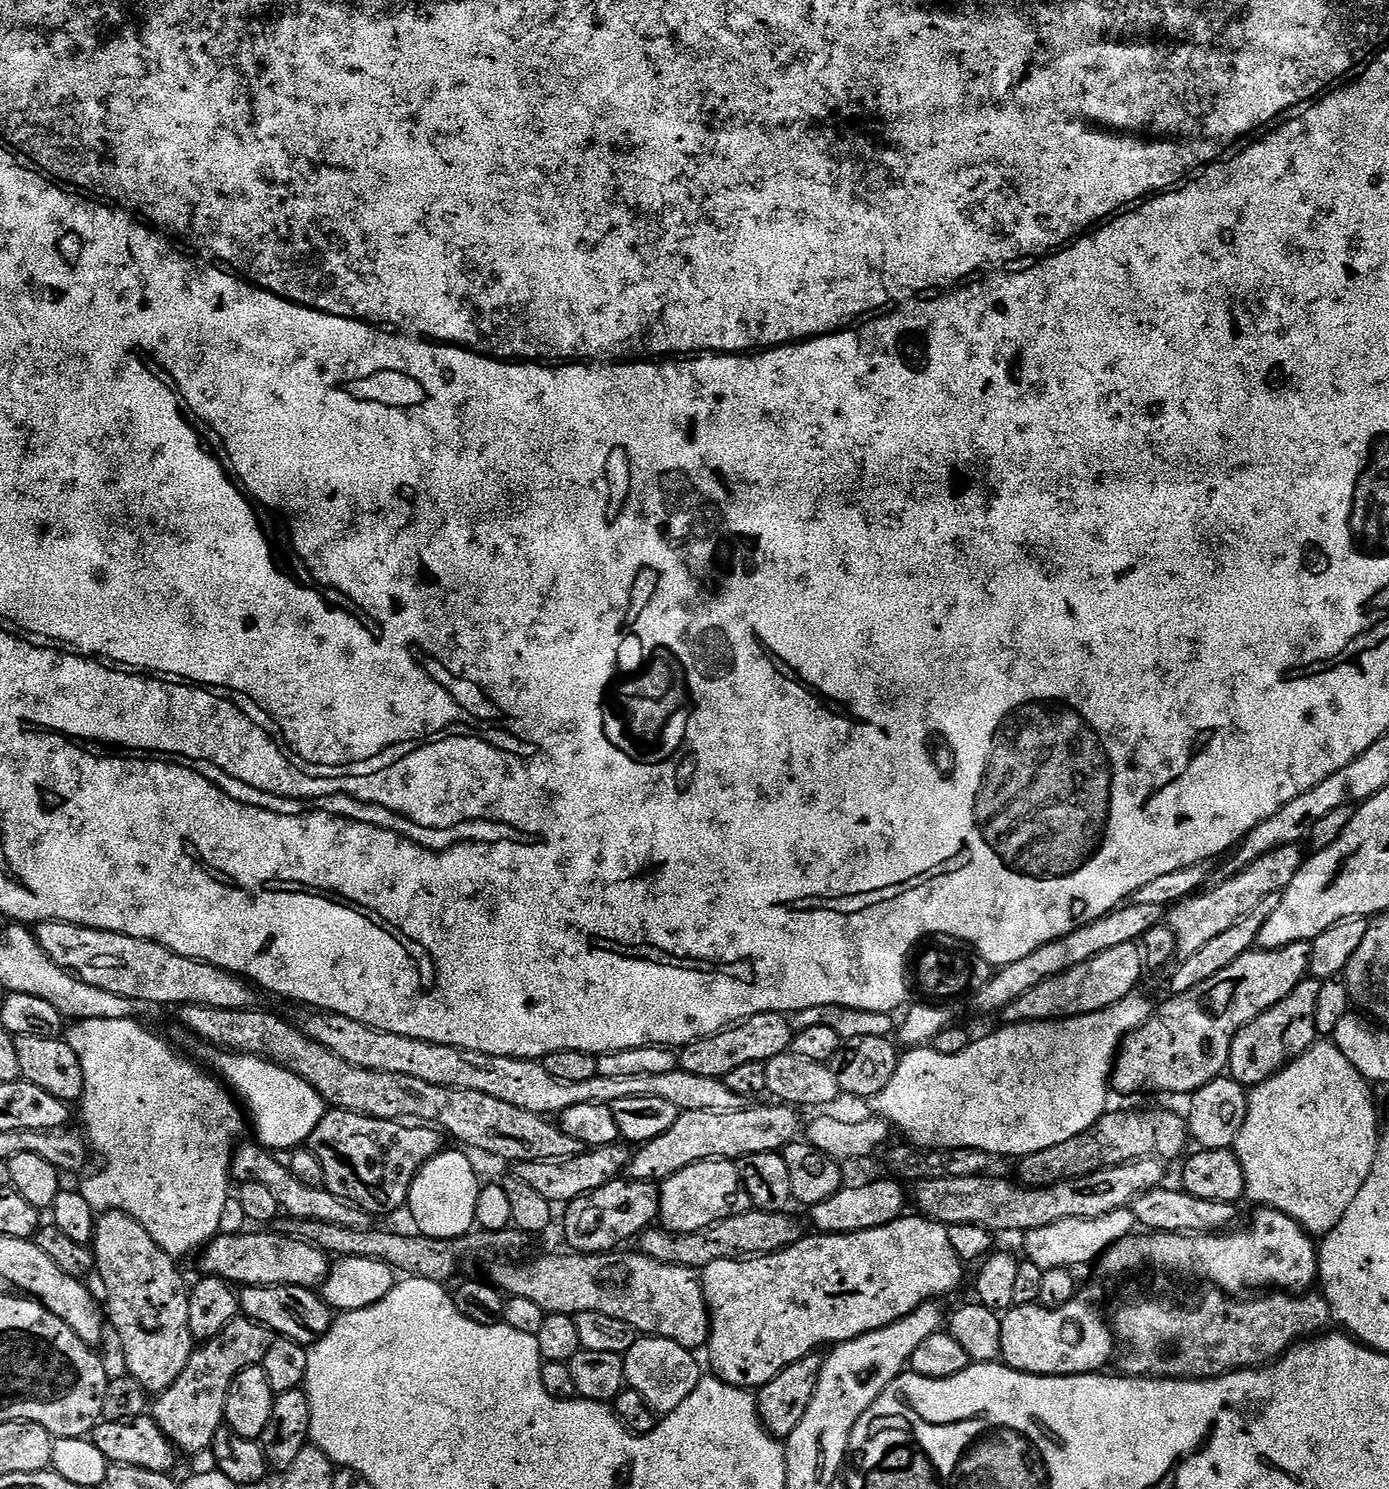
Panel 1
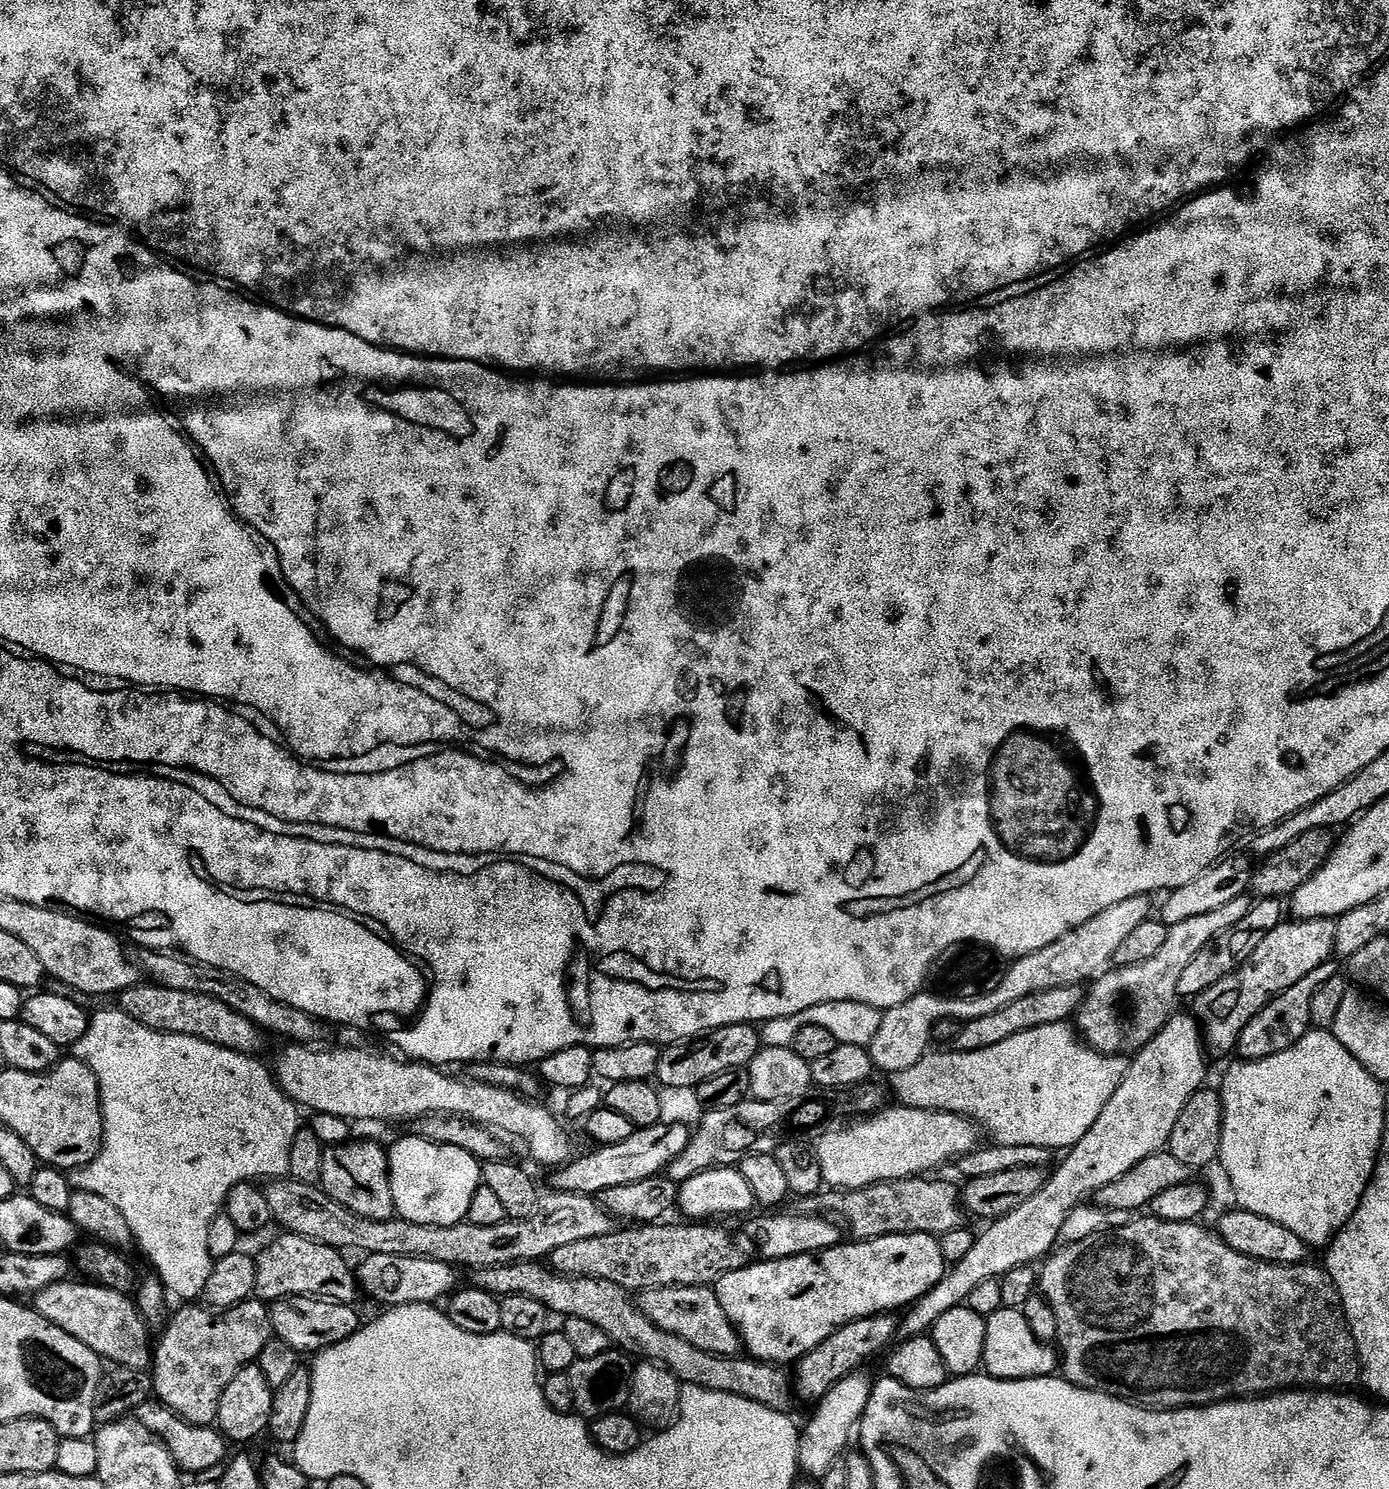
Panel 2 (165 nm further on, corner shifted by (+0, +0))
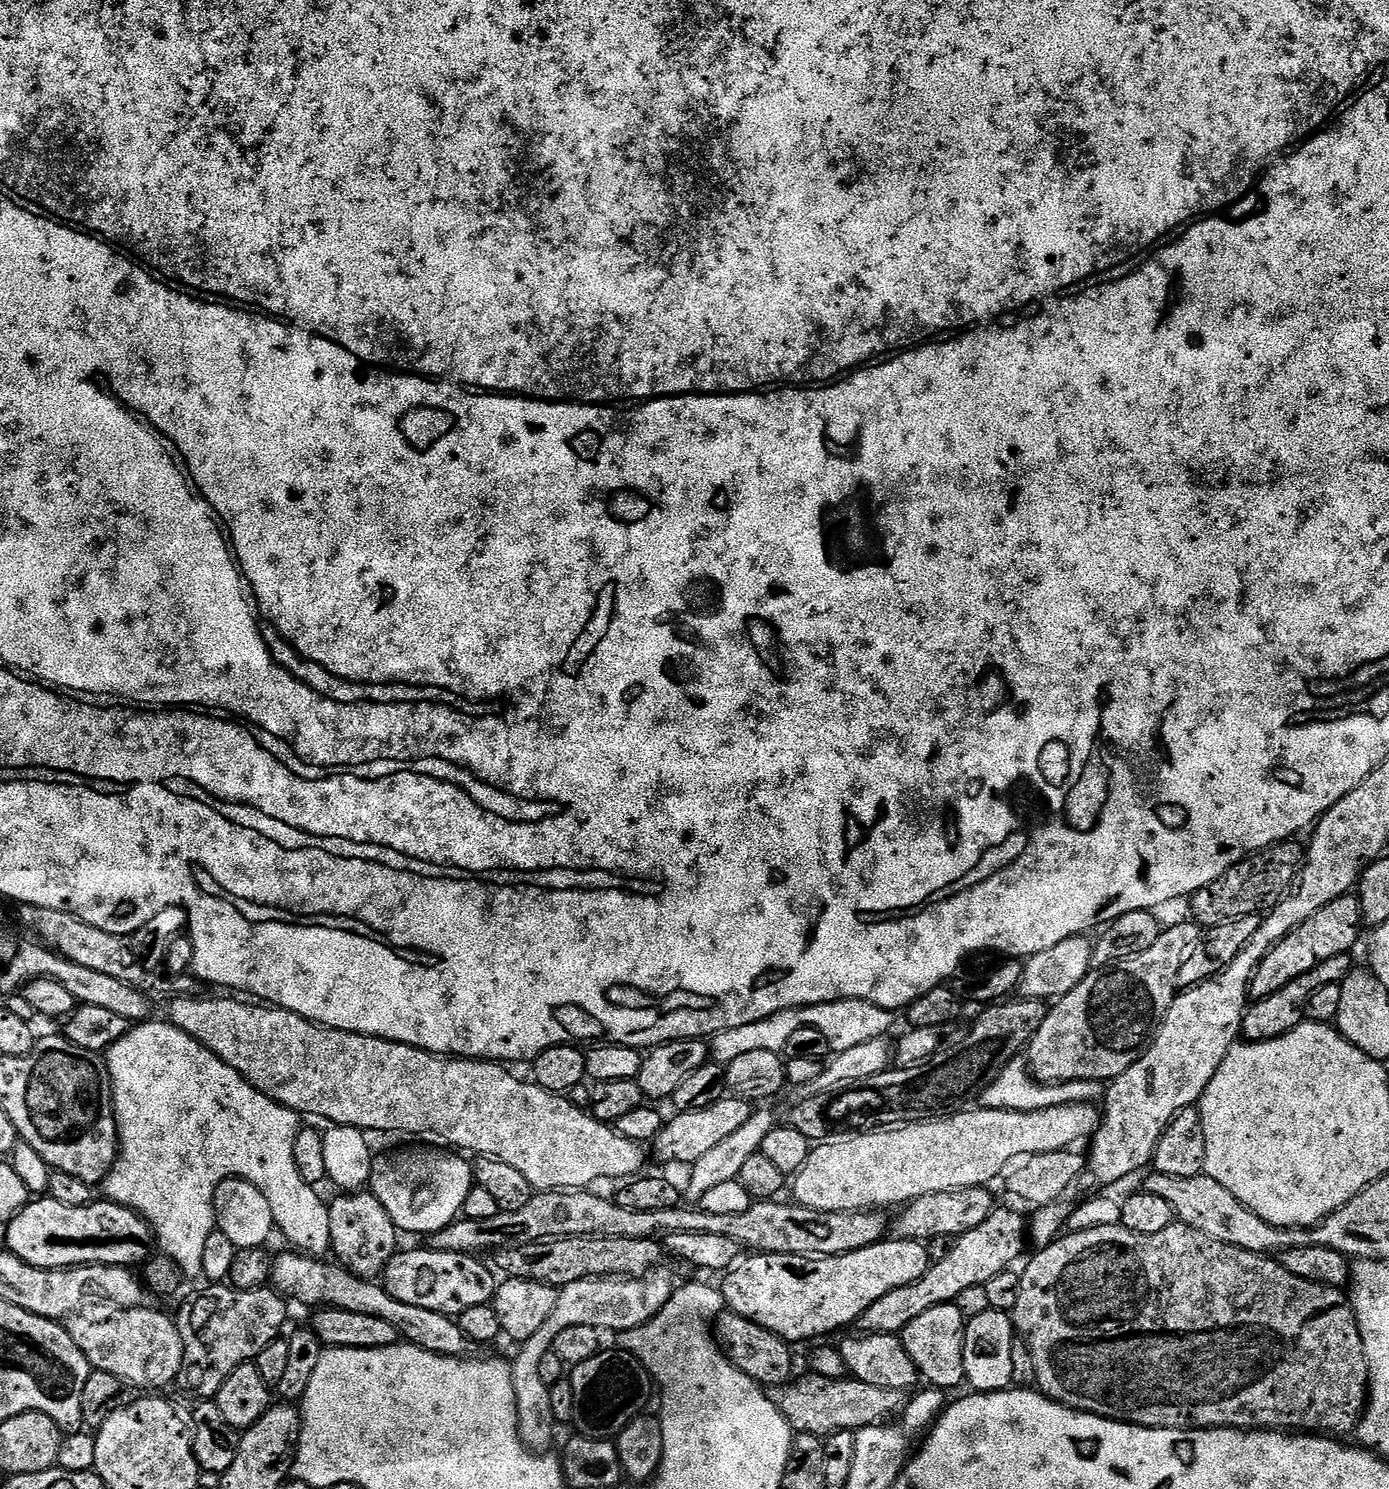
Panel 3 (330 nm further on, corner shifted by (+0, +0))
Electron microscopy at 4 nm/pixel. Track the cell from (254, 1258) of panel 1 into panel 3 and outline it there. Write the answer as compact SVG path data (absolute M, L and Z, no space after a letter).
M296 1250L287 1251L280 1257L278 1255L275 1257L270 1284L289 1301L297 1300L300 1304L341 1308L382 1318L400 1331L401 1337L407 1343L418 1346L422 1350L430 1350L430 1354L461 1358L473 1355L472 1341L466 1338L466 1334L462 1334L459 1323L453 1317L442 1314L438 1310L426 1310L422 1306L410 1306L407 1302L398 1302L398 1298L394 1298L379 1283L362 1280L354 1273L347 1272L339 1263L327 1264L327 1259L324 1258L301 1254Z

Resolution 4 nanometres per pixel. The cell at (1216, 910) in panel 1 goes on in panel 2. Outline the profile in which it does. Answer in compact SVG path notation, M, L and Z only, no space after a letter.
M1243 895L1211 914L1201 914L1186 922L1178 922L1178 926L1169 928L1166 943L1162 950L1158 950L1155 958L1150 958L1150 962L1125 968L1113 967L1091 981L1084 997L1084 1005L1074 1020L1084 1043L1095 1052L1107 1056L1128 1056L1145 1048L1177 1011L1178 982L1186 966L1190 966L1191 960L1202 951L1206 942L1218 938L1222 930L1230 930L1230 926L1242 922L1242 918L1250 914L1252 905L1253 901Z

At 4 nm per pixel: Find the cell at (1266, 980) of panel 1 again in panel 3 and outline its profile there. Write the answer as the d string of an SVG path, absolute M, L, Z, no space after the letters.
M1359 895L1334 898L1334 902L1322 906L1318 914L1306 918L1302 926L1290 930L1290 934L1286 934L1286 938L1282 938L1282 942L1278 942L1278 946L1274 946L1266 958L1262 958L1252 979L1251 999L1261 1000L1264 996L1274 994L1274 990L1282 990L1282 986L1294 982L1294 978L1306 974L1306 970L1314 970L1314 966L1326 962L1326 958L1349 955L1360 936L1360 928L1362 929L1362 910Z

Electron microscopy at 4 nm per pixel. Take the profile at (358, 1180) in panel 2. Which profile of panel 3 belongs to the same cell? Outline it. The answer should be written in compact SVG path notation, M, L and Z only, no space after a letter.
M357 1190L340 1194L336 1201L328 1204L330 1214L330 1252L347 1272L362 1280L375 1281L383 1277L384 1267L398 1251L396 1223L386 1214L386 1206L378 1202L371 1190Z

